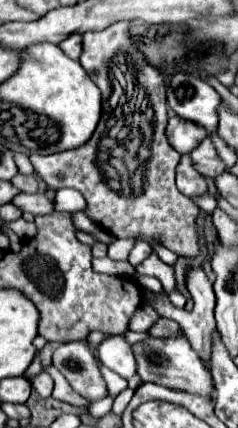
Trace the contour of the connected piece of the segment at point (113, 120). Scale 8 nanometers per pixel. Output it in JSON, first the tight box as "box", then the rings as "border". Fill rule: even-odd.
{"box":[30,22,198,256],"border":[[[118,22],[100,32],[82,34],[82,54],[80,64],[90,76],[90,80],[102,92],[102,116],[100,122],[88,140],[80,148],[72,148],[68,152],[58,152],[52,156],[32,154],[30,162],[34,164],[36,174],[54,190],[58,188],[74,188],[78,190],[88,204],[88,218],[92,218],[100,228],[112,232],[116,238],[134,238],[134,240],[158,240],[172,252],[180,256],[196,256],[198,254],[198,236],[194,220],[198,216],[198,206],[184,196],[176,184],[174,174],[180,162],[180,154],[170,146],[164,130],[166,130],[166,90],[162,74],[148,66],[144,68],[142,54],[132,46],[128,36],[128,22]]]}

